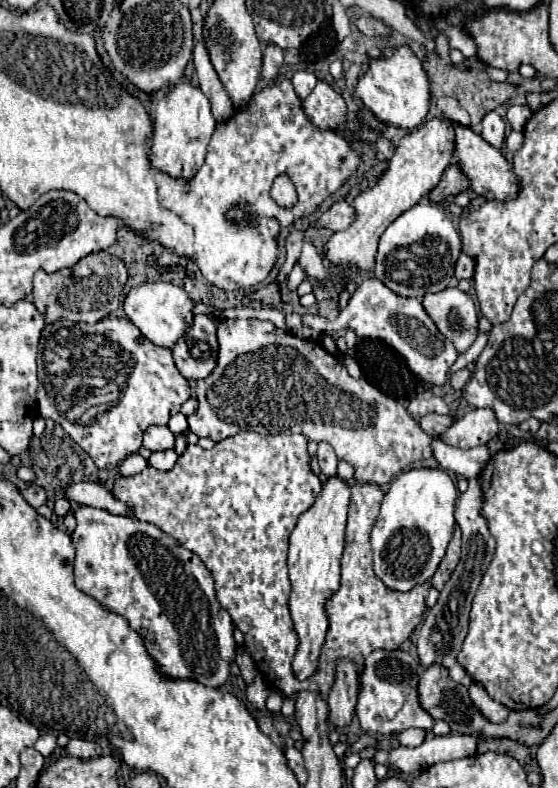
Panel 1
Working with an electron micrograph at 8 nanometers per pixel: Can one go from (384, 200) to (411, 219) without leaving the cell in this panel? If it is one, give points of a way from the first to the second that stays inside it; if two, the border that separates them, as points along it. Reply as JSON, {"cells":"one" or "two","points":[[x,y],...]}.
{"cells":"two","points":[[374,269],[378,244],[386,228],[406,210],[413,208],[419,201],[426,199]]}

